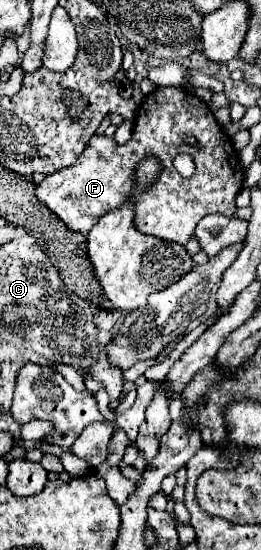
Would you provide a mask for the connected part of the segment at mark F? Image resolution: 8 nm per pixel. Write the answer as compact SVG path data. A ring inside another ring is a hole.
M160 86L150 96L144 98L142 106L136 112L134 134L128 144L118 146L108 136L94 134L88 148L76 160L76 164L46 176L36 186L36 196L44 202L70 230L88 234L90 228L104 216L108 210L114 210L124 202L124 194L128 194L134 186L132 174L138 162L144 156L154 156L162 162L164 170L158 180L146 192L136 194L134 210L136 210L136 228L144 234L152 234L156 238L184 244L192 238L196 224L212 212L220 212L224 216L234 216L236 204L234 198L242 190L244 168L238 162L238 154L230 144L230 136L226 136L224 128L216 122L212 110L194 95L176 86ZM184 134L194 134L198 144L186 146L182 142ZM180 154L190 154L196 164L196 172L190 178L182 178L178 170L172 166L172 160Z

